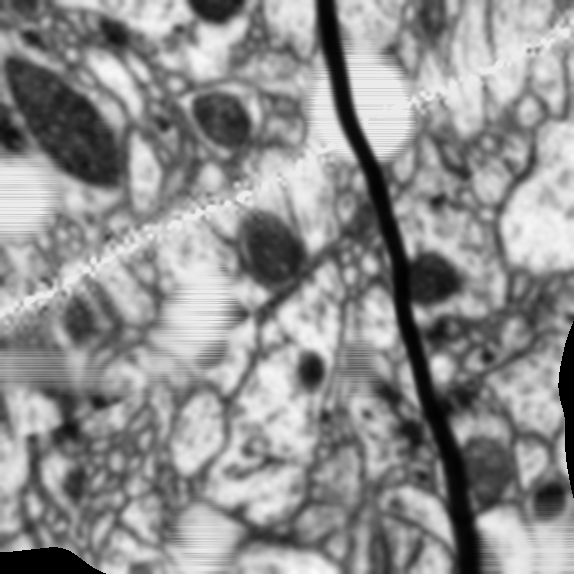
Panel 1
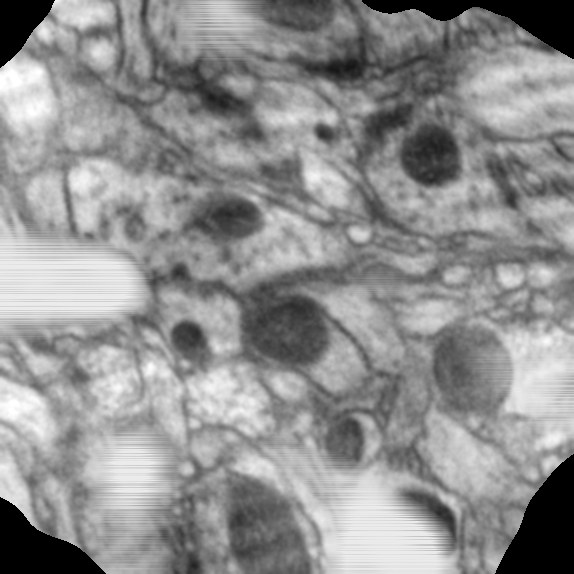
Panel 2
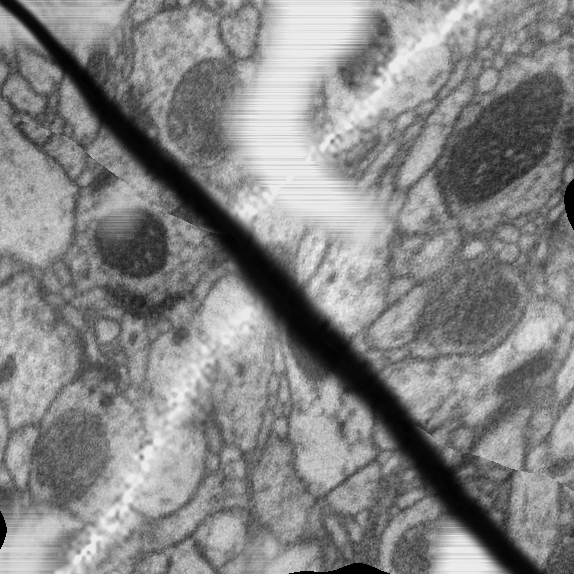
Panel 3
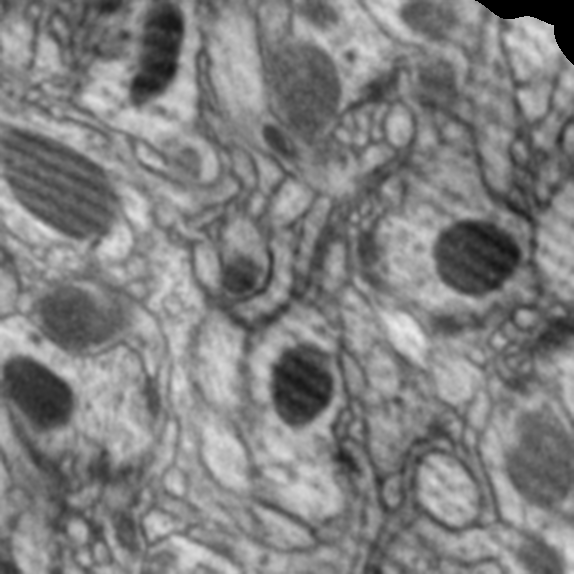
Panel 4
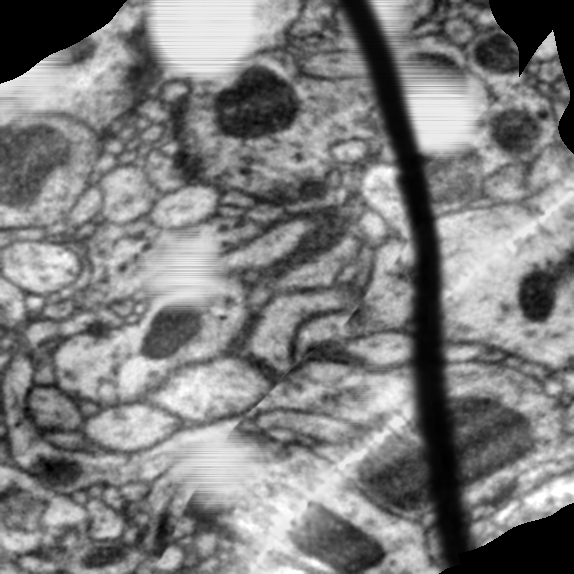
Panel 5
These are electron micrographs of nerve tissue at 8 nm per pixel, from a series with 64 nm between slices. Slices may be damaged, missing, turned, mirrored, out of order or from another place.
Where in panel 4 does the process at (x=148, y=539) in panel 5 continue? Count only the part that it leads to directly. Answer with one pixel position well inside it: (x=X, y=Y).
(x=164, y=455)

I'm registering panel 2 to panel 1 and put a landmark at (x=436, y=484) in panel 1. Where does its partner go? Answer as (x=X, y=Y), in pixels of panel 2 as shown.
(x=165, y=52)

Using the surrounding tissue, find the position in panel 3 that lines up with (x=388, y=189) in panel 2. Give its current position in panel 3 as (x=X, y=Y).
(x=192, y=259)

